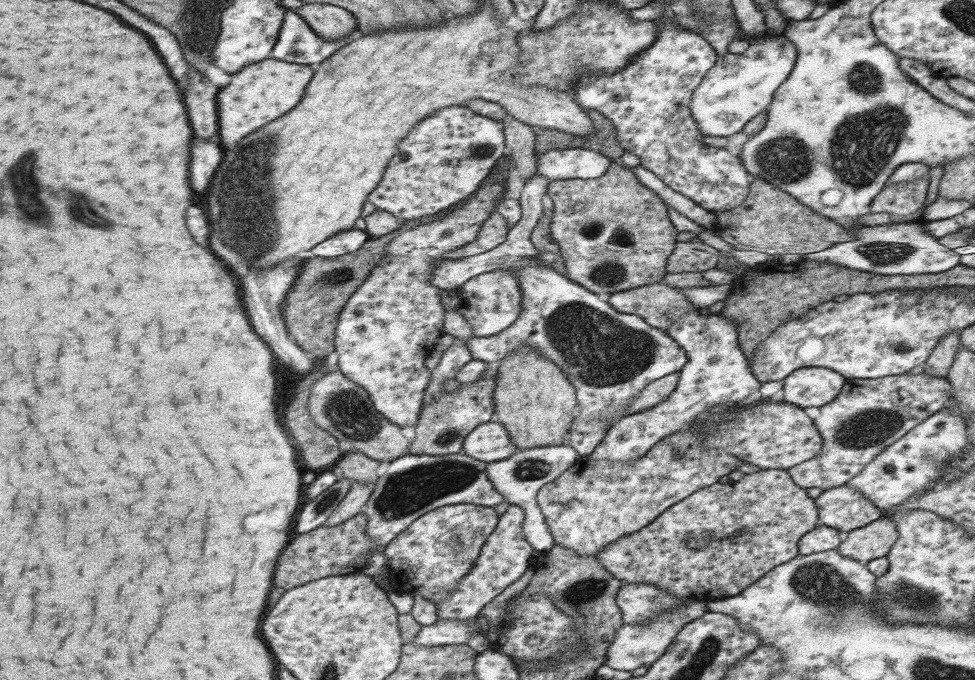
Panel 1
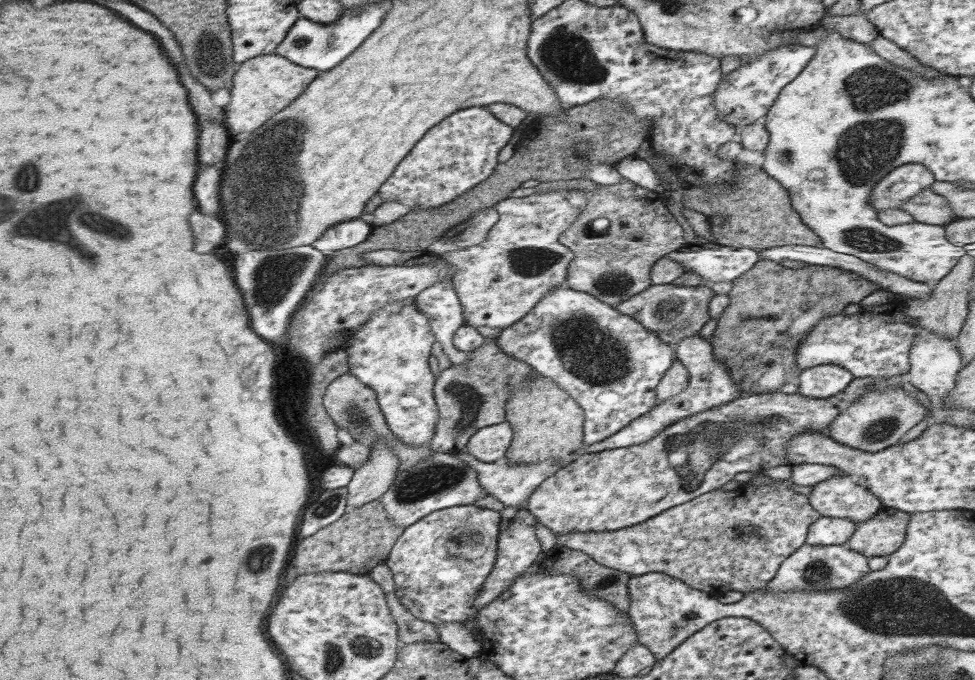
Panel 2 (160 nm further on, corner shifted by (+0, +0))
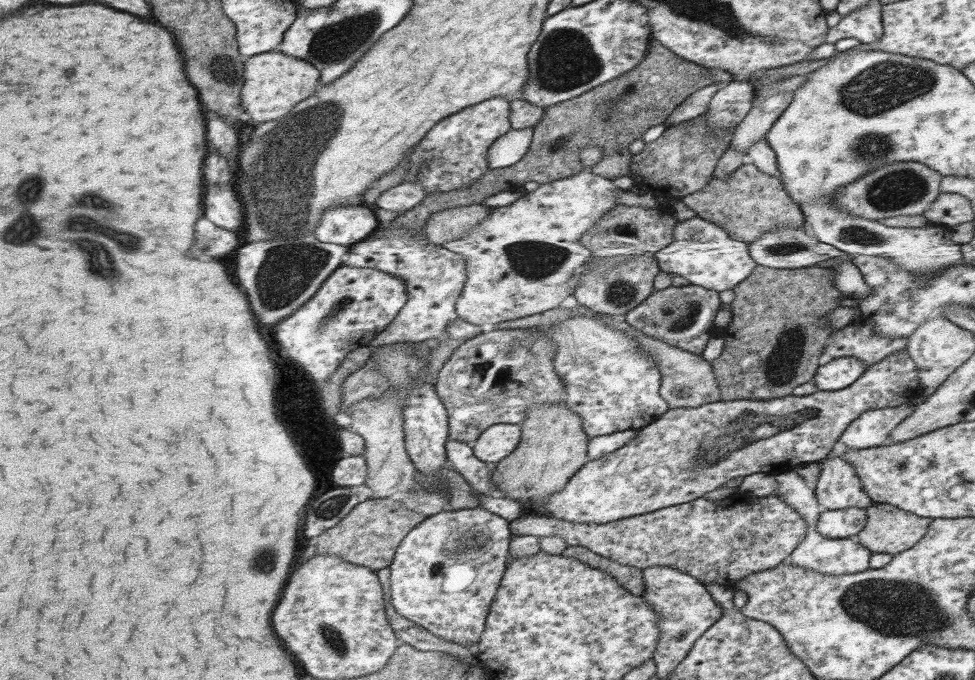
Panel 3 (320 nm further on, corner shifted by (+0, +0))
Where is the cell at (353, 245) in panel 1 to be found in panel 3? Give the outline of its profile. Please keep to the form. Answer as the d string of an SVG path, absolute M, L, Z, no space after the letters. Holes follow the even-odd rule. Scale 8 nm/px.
M363 203L337 205L323 214L314 233L324 243L352 246L379 229L375 207Z

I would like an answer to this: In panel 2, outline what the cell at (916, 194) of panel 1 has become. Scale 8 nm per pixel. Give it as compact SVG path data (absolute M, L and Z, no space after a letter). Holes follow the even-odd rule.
M927 188L921 193L917 193L916 196L905 200L899 209L910 215L913 222L923 224L944 226L956 220L946 198L931 192Z

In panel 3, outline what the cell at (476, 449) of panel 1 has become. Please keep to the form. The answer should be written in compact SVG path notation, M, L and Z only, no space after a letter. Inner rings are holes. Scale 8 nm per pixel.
M500 423L483 431L471 448L481 462L496 463L513 453L519 443L520 427L514 423Z

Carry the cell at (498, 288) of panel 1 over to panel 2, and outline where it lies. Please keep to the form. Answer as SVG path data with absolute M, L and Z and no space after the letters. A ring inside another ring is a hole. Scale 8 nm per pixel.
M575 188L550 189L523 198L507 197L496 201L493 207L499 220L492 226L487 237L479 244L452 250L443 255L444 261L454 272L450 281L455 286L460 306L463 308L464 324L470 327L490 326L505 329L528 314L550 290L556 286L564 286L570 261L575 254L562 246L561 234L576 222L575 219L586 204L588 198L584 192Z

